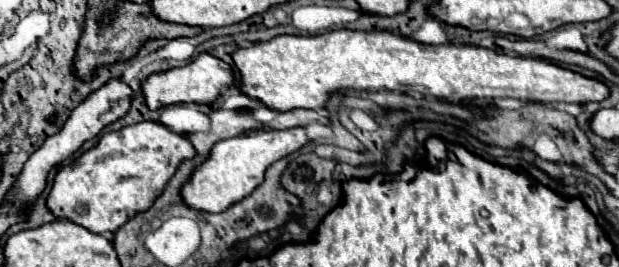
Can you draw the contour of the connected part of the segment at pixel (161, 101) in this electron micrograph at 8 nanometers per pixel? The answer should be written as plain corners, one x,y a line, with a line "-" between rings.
202,52
198,54
198,58
194,58
190,64
182,66
182,68
172,68
166,72
156,72
150,74
144,82
142,82
142,94
146,100
146,106
150,110
158,110
170,104
180,104
180,102
200,102
200,104
210,104
218,98
220,90
224,86
232,84
232,70
226,62

